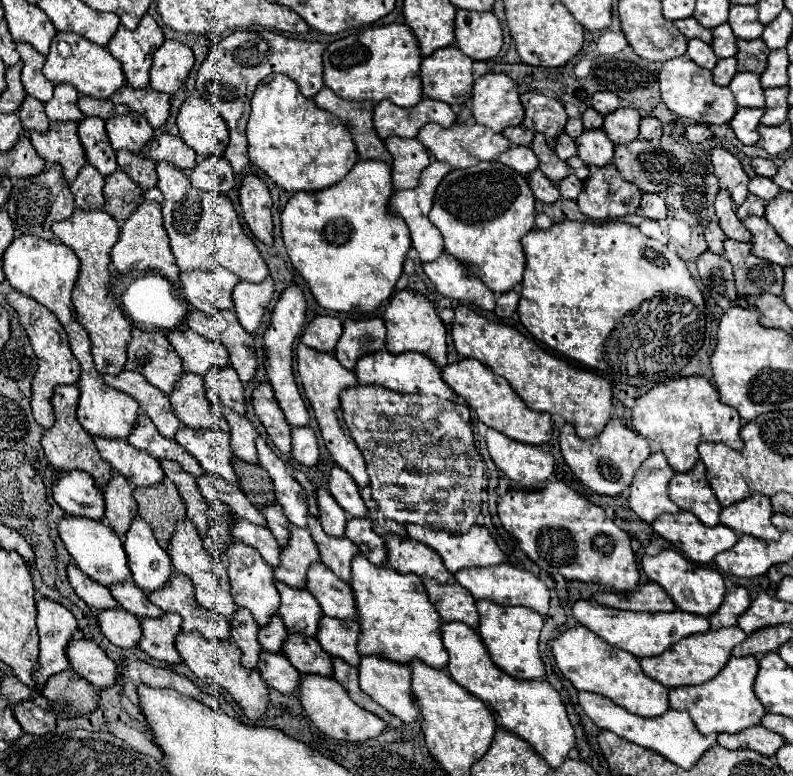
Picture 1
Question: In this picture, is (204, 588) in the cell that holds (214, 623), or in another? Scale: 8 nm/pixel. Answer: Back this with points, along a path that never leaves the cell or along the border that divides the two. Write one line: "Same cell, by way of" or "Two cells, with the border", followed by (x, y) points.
Two cells, with the border (174, 572), (182, 573), (191, 579), (199, 605), (207, 607), (211, 611), (216, 611), (230, 620)

